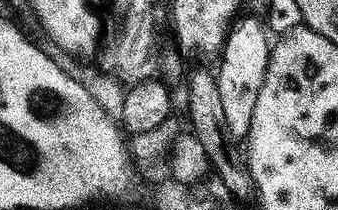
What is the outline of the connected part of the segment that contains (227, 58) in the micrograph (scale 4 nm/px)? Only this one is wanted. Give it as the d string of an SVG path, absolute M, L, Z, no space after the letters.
M246 19L243 23L237 23L233 24L232 30L227 34L225 48L220 55L222 68L216 71L216 78L223 105L225 130L231 140L234 138L242 141L250 134L252 113L256 111L256 101L260 99L260 89L270 64L272 39L264 23L262 25L258 19Z

